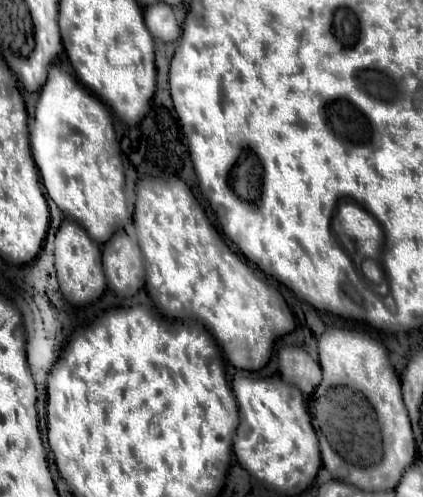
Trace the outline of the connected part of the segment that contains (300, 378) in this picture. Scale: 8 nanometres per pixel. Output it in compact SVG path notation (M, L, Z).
M283 347L277 353L279 357L279 371L287 383L293 383L301 389L303 395L311 395L315 387L321 383L321 367L313 361L307 351L301 347Z

